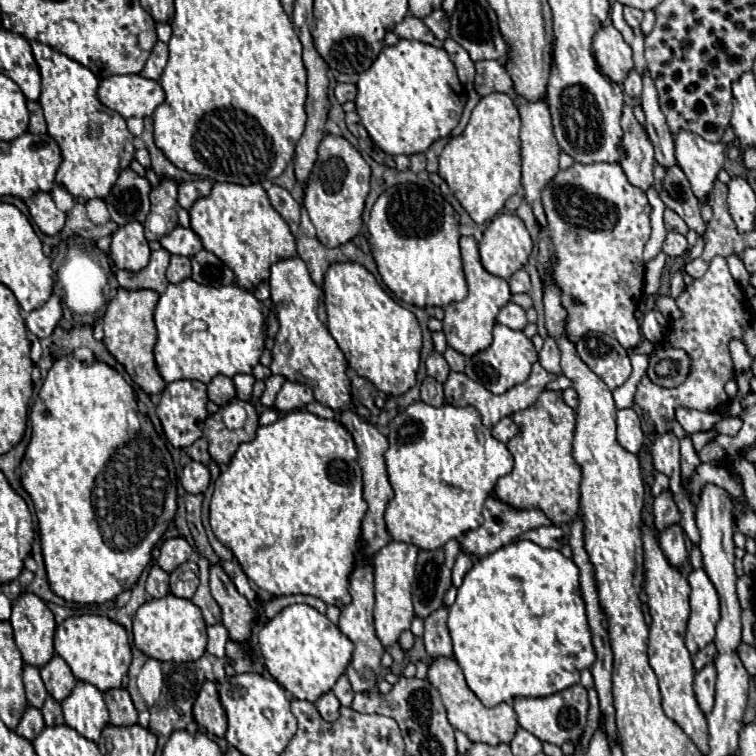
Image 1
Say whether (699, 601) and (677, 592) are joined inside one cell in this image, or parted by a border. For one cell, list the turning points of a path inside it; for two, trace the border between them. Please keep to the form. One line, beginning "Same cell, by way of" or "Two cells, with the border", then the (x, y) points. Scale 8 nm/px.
Two cells, with the border (686, 575), (688, 585), (691, 589), (689, 596), (691, 613), (690, 618), (688, 619), (685, 642), (688, 651), (690, 651), (692, 655)

